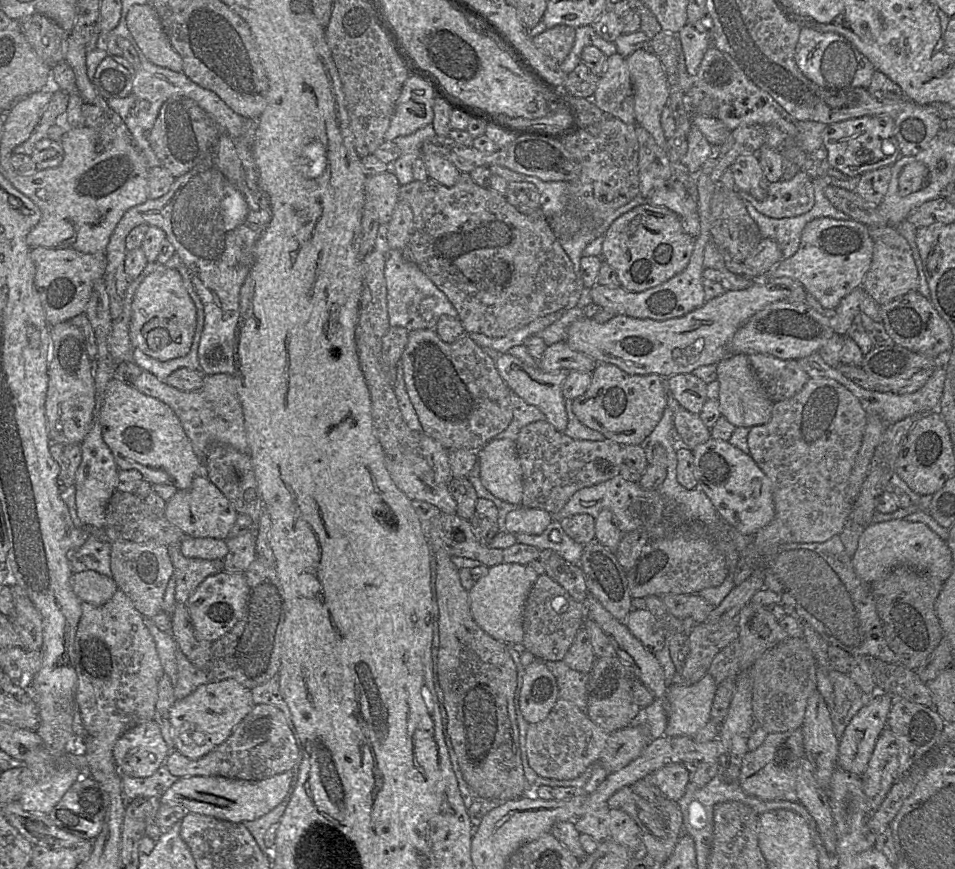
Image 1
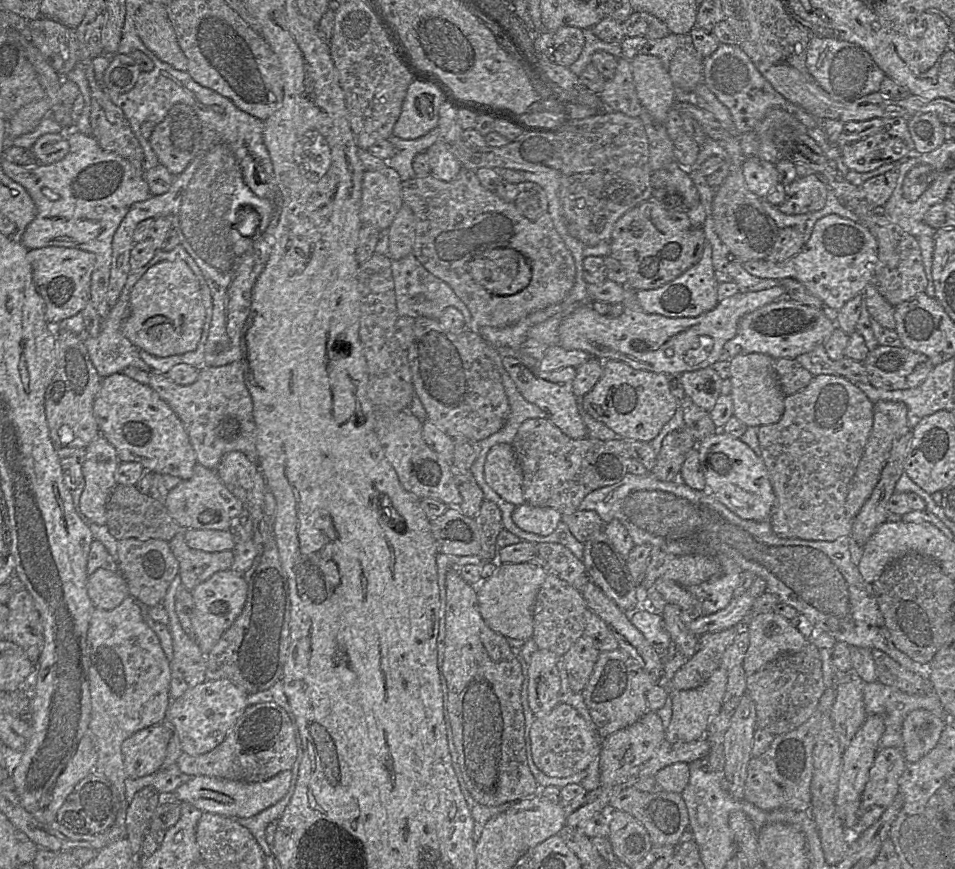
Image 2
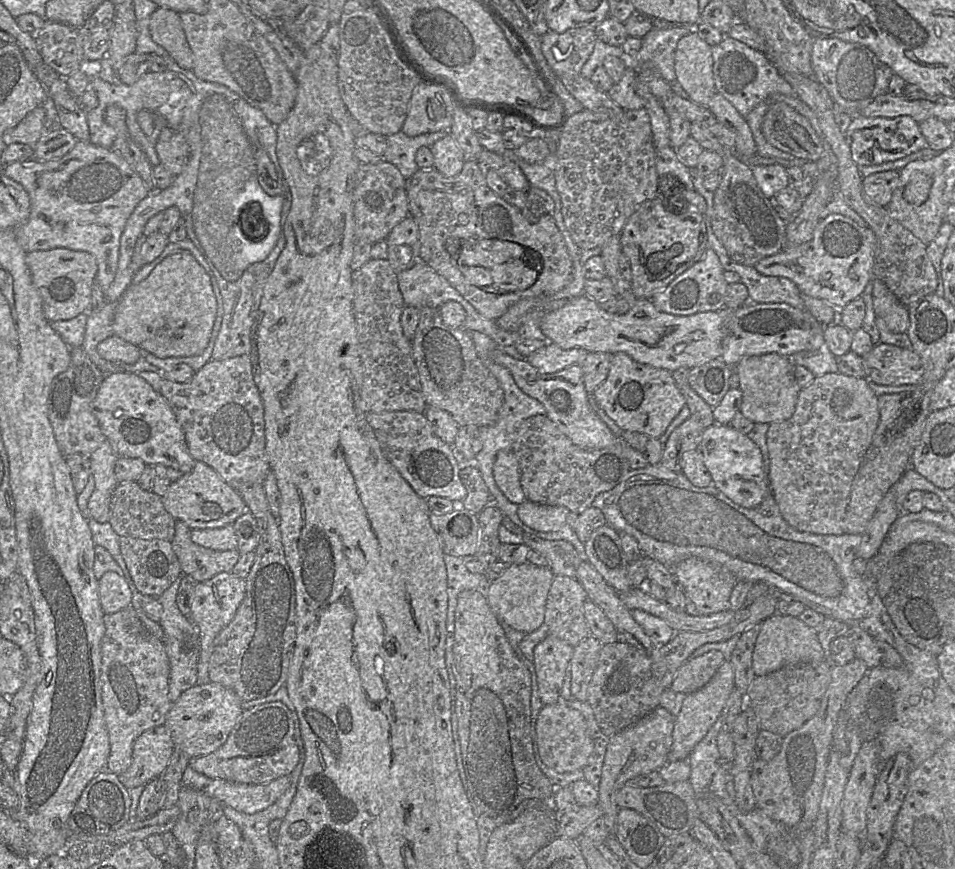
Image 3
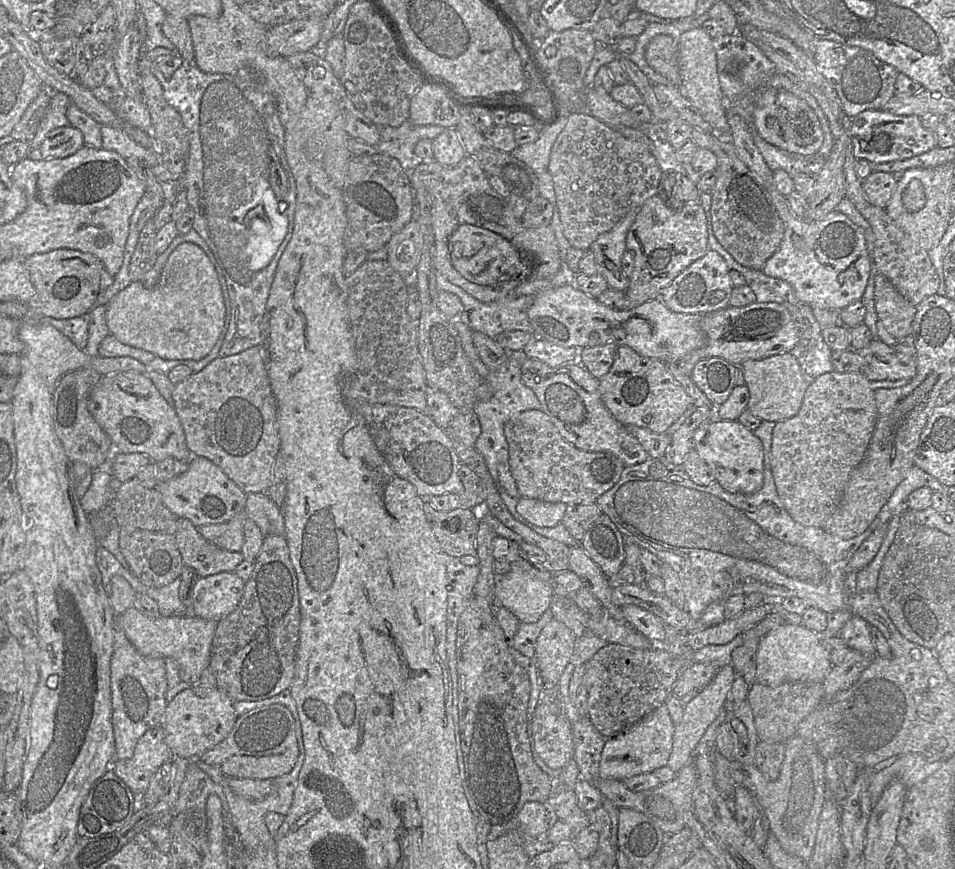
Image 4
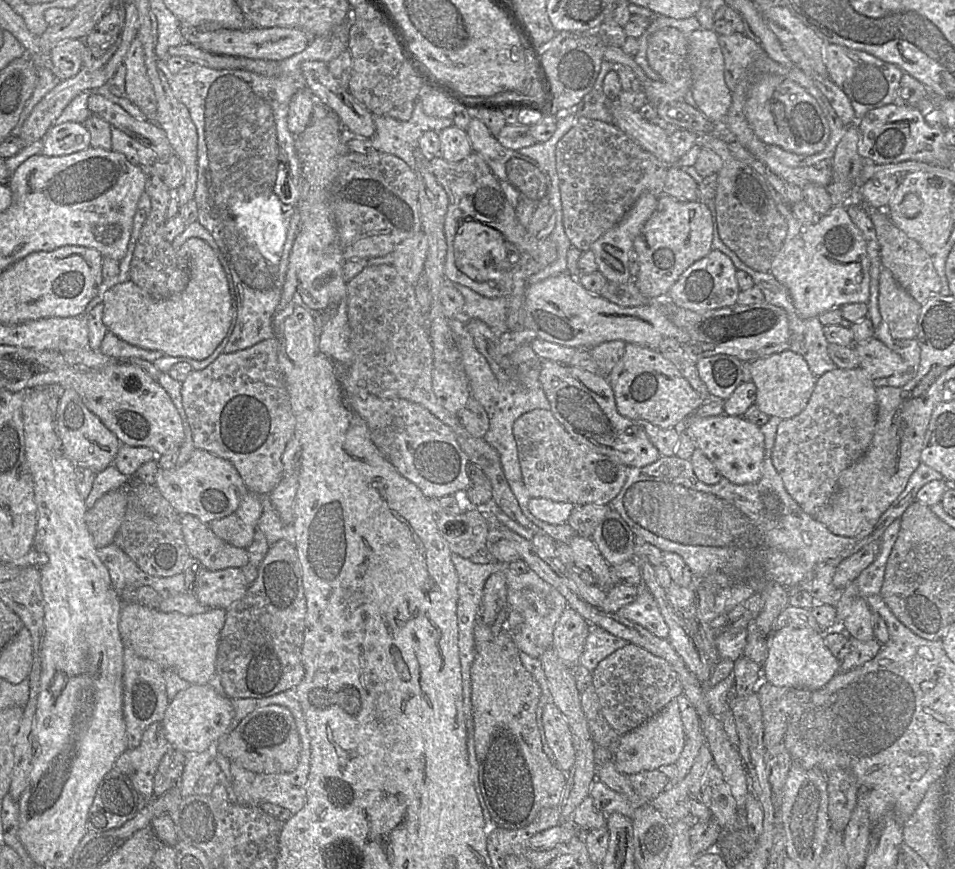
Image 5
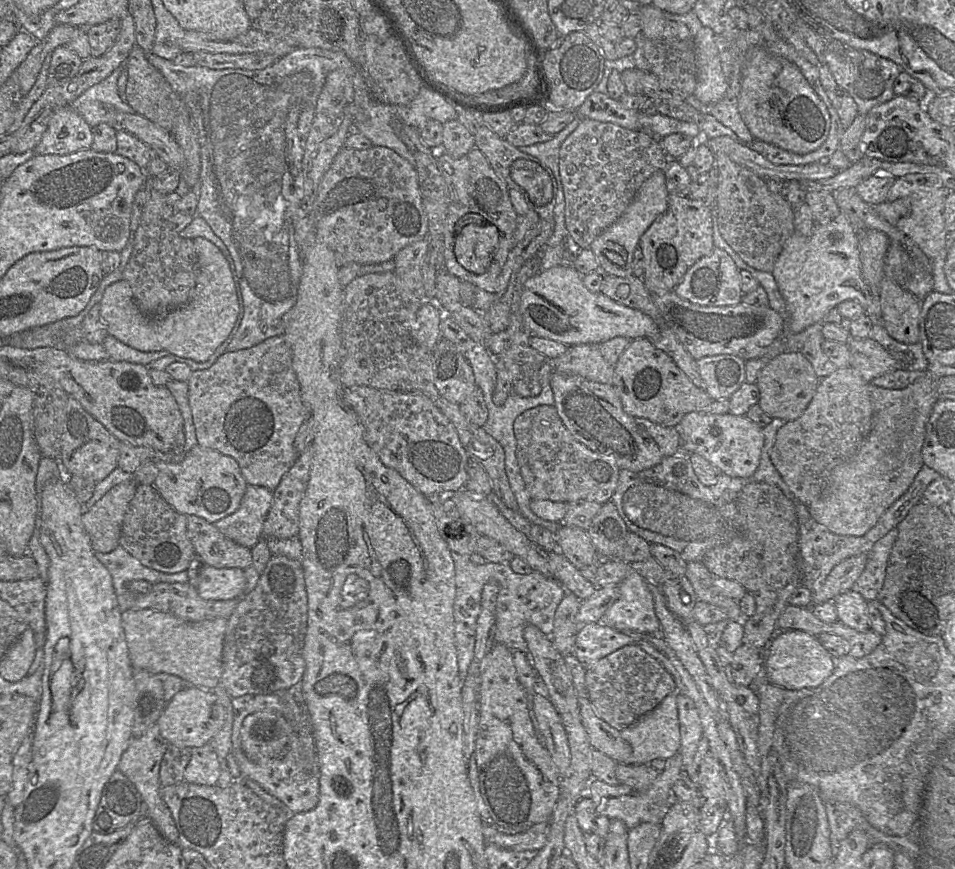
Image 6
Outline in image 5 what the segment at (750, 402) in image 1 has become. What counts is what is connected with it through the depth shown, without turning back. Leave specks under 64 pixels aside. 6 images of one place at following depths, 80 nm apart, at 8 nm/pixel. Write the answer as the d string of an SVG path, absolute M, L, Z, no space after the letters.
M785 350L750 362L752 381L757 387L755 405L770 417L792 418L801 413L812 395L817 376L809 368L804 357Z

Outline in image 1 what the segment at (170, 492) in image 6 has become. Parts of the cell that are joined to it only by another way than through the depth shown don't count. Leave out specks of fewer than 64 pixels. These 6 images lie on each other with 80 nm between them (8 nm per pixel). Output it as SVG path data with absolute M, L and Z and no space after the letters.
M199 472L193 477L189 488L177 490L166 502L162 515L168 522L180 529L185 535L184 537L226 540L238 513L207 476L203 472Z

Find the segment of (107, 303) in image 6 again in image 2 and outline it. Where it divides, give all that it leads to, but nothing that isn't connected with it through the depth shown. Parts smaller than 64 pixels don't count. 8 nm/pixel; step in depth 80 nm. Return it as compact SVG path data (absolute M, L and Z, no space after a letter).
M163 261L148 269L134 285L122 332L137 348L154 356L184 354L197 348L206 314L200 282L187 263Z

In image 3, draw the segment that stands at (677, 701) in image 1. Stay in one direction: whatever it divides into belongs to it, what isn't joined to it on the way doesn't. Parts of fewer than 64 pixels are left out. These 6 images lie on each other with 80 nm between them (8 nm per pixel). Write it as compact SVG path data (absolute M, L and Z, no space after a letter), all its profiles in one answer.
M724 661L712 679L701 689L685 694L680 710L674 718L672 745L668 762L686 761L695 746L704 738L719 718L721 711L734 690L734 669L731 662Z

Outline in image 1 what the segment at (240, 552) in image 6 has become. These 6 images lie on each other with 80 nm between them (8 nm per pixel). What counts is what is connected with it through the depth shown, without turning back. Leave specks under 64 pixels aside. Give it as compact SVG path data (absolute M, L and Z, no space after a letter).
M178 545L168 546L175 578L175 601L186 604L190 595L208 576L224 571L223 560L204 560L187 558L182 555Z

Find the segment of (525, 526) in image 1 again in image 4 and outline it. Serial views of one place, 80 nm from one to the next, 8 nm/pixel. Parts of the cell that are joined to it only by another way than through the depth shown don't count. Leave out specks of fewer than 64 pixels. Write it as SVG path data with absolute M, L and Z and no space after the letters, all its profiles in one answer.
M524 497L519 500L518 511L534 525L555 527L562 523L567 512L567 505Z

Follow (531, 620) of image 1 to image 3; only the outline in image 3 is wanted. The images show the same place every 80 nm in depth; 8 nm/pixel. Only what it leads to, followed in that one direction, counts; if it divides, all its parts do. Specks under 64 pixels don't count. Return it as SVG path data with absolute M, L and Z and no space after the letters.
M554 576L545 606L544 624L548 627L548 635L573 647L589 637L590 631L584 616L584 603L587 599L587 593L577 578Z

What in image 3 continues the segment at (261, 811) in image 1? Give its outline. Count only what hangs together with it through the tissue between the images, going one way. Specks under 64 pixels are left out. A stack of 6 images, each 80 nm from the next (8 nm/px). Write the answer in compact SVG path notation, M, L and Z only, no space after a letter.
M282 776L265 784L245 784L215 778L203 788L223 806L254 814L272 805L288 788L290 776Z

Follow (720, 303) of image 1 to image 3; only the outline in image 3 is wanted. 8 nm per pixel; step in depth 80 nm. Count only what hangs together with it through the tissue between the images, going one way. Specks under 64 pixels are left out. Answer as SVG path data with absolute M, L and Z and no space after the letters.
M615 234L602 246L600 256L606 276L613 281L617 296L629 303L629 310L625 314L607 312L586 294L570 298L564 306L541 318L541 330L547 341L563 349L581 348L587 352L610 354L624 352L639 363L671 372L680 367L694 368L720 358L722 341L727 334L727 323L730 321L731 311L736 309L722 308L692 315L673 315L659 311L651 300L637 298L631 283L621 276L621 254L620 234Z

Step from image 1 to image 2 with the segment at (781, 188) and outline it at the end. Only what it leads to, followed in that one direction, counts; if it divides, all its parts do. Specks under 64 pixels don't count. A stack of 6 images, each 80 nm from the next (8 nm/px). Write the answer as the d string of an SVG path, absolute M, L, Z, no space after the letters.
M815 174L798 177L784 190L786 198L778 210L787 215L803 215L821 209L828 194L827 186Z

